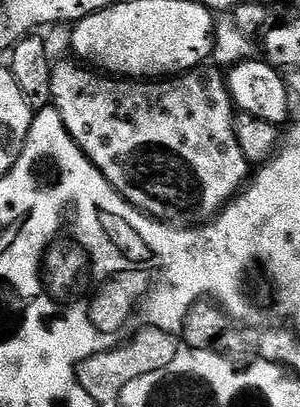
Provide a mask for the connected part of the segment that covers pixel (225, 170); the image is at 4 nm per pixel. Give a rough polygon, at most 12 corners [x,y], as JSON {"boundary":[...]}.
{"boundary":[[221,68],[52,71],[53,109],[129,205],[213,221],[252,166]]}

